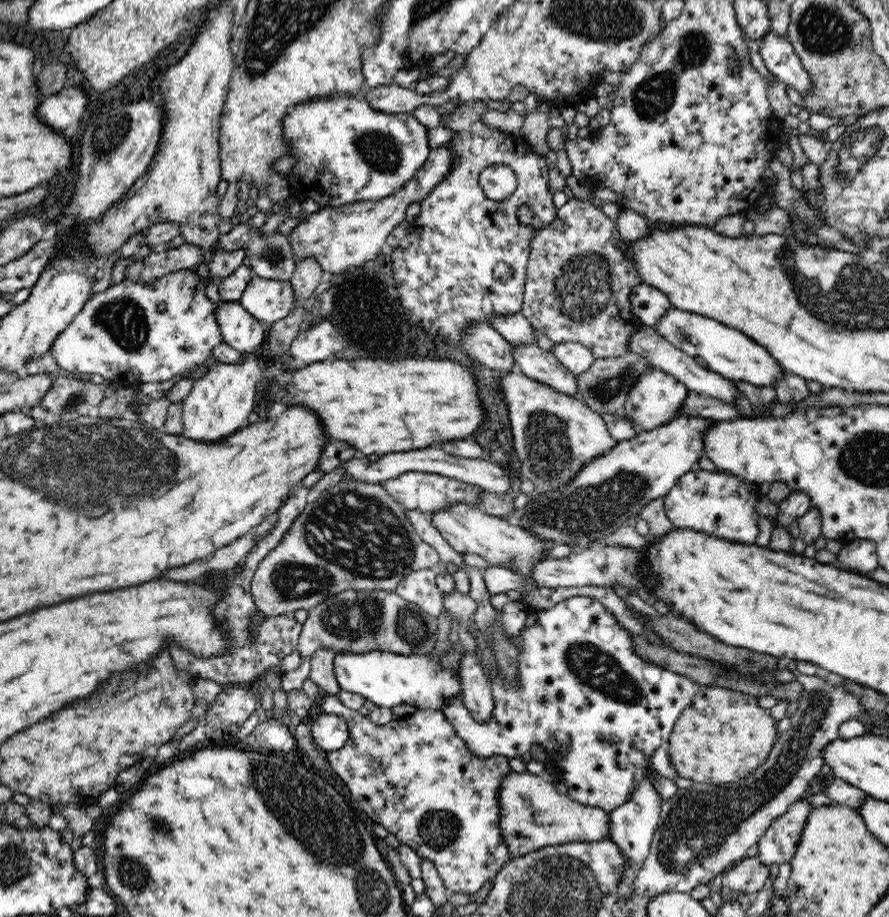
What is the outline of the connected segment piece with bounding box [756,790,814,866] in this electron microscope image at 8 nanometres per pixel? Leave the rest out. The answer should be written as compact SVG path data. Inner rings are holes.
M812 791L796 801L788 807L788 812L783 816L778 816L770 828L766 830L760 840L757 842L758 854L760 862L764 866L772 866L772 864L784 864L791 862L796 852L801 833L804 832L806 820L812 814L812 805L807 802L808 796L812 795Z

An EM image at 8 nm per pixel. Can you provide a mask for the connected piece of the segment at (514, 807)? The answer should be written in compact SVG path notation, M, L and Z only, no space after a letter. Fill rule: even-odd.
M527 770L509 772L501 780L498 798L503 826L500 834L511 854L510 859L552 845L607 839L610 811L576 802L543 774L536 775Z

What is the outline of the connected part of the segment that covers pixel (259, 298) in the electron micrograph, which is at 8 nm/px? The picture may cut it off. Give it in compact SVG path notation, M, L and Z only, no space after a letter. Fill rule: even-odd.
M255 276L248 282L238 302L264 325L275 323L295 309L290 282Z

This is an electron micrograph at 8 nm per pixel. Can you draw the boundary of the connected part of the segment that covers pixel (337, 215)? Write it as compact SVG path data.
M444 144L437 149L430 150L423 166L416 172L414 178L404 184L396 194L386 196L380 201L365 201L353 203L339 208L327 207L320 212L303 215L304 222L300 222L290 234L290 247L293 259L315 258L320 263L324 276L340 275L351 269L361 268L368 260L386 251L385 243L392 230L402 222L406 222L406 208L412 202L422 202L425 196L438 184L443 176L448 174L453 161L451 150Z

